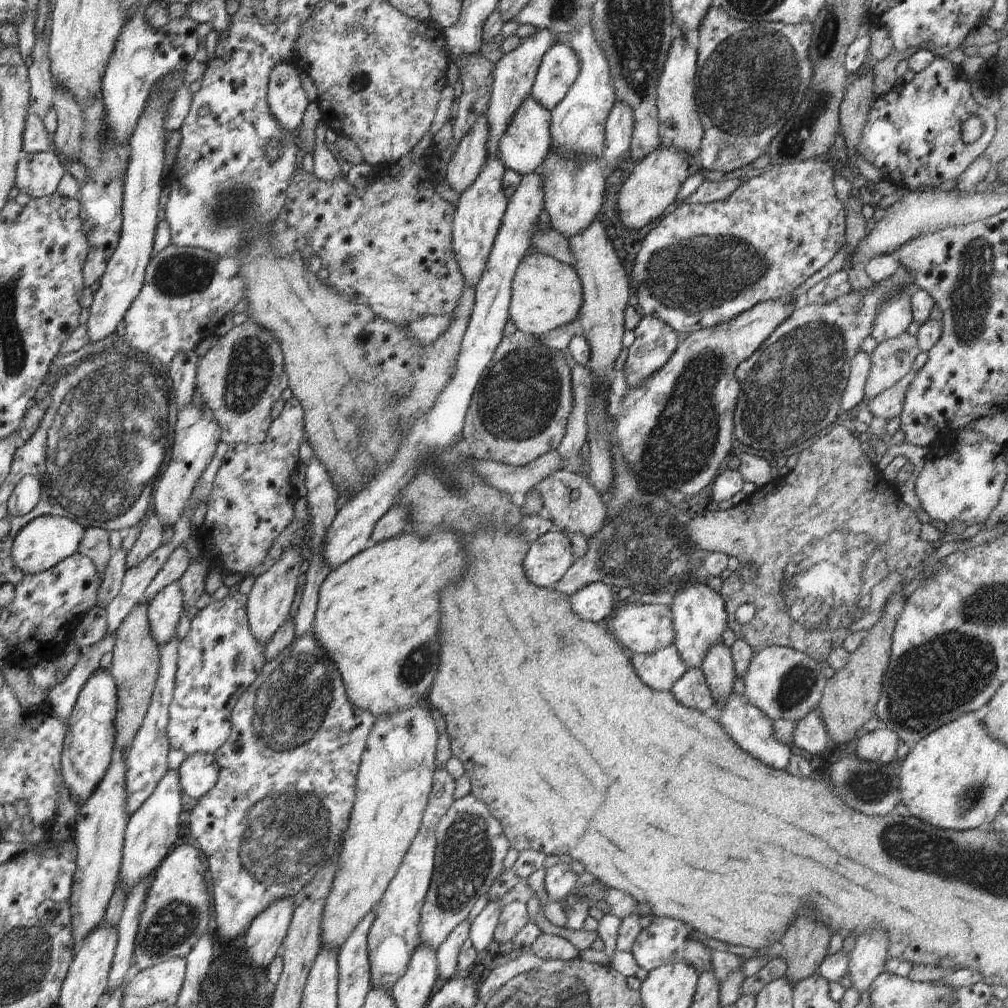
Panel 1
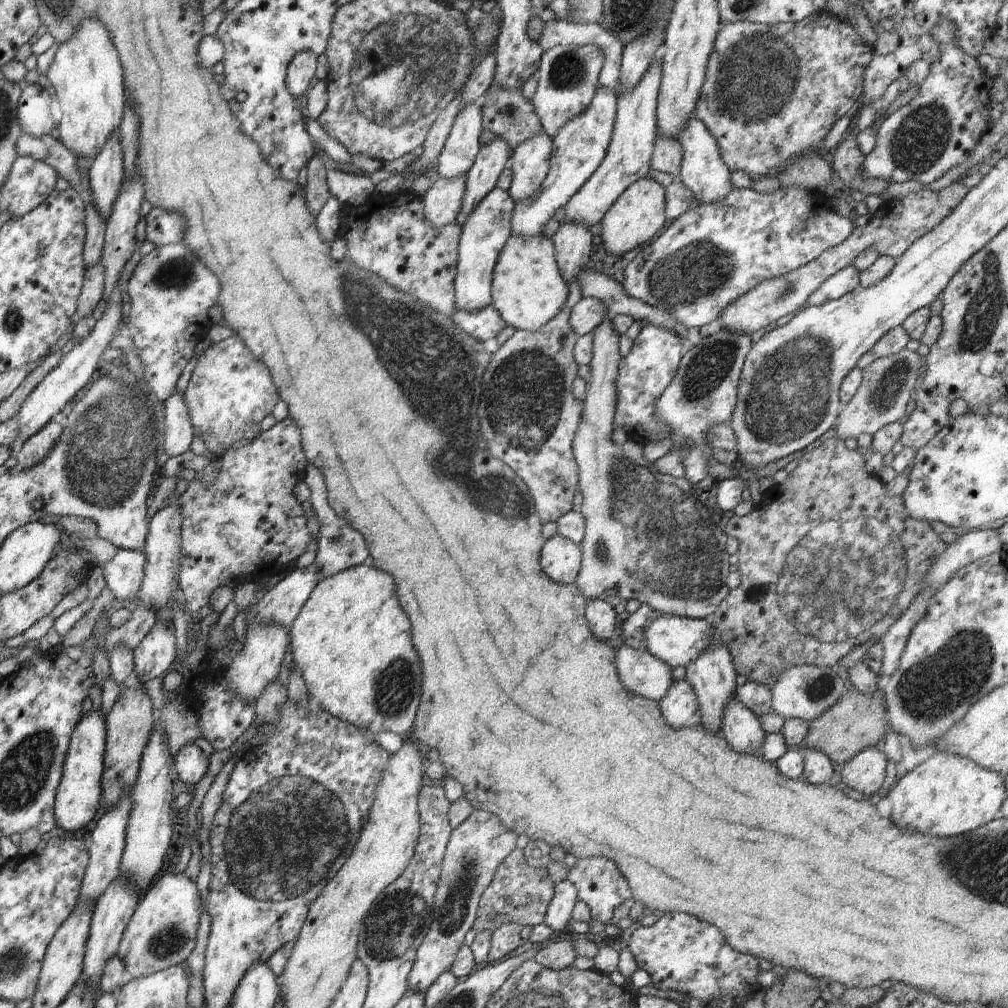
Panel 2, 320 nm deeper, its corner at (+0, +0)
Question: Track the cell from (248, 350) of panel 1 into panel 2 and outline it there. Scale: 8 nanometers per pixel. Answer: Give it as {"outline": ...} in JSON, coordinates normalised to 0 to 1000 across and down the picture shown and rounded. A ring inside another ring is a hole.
{"outline":[[[234,333],[210,340],[197,353],[182,396],[191,431],[196,431],[215,452],[240,435],[254,435],[259,429],[257,421],[266,412],[270,412],[274,399],[278,397],[266,365],[255,358]]]}

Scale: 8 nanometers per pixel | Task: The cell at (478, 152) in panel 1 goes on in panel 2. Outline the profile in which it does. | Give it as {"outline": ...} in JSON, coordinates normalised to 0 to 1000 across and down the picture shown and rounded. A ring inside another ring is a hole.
{"outline":[[[462,174],[447,178],[437,176],[418,195],[420,209],[427,224],[436,227],[451,220],[458,204],[461,177]]]}

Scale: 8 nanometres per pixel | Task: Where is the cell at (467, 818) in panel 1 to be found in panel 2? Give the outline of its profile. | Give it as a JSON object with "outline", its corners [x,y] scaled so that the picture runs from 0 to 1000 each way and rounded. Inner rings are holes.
{"outline":[[[468,805],[456,819],[447,823],[431,890],[431,915],[414,940],[414,949],[405,967],[405,983],[422,988],[426,978],[439,964],[446,962],[456,939],[460,938],[462,925],[469,921],[480,882],[488,875],[494,858],[512,841],[513,827],[484,805]]]}

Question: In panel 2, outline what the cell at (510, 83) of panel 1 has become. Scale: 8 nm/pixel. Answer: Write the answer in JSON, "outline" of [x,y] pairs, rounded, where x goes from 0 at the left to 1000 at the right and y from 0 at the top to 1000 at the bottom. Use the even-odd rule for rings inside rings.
{"outline":[[[494,136],[486,143],[477,145],[470,163],[462,173],[458,204],[451,220],[456,226],[468,212],[472,203],[493,185],[496,172],[506,161],[505,143]]]}

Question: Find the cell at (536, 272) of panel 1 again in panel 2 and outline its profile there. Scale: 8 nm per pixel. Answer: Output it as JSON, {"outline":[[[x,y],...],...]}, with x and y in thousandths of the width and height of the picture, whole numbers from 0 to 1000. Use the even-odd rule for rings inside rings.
{"outline":[[[507,232],[494,253],[487,285],[487,304],[496,311],[504,323],[512,325],[513,328],[530,329],[538,325],[560,306],[564,293],[564,283],[560,280],[553,263],[550,241],[540,232],[529,235]]]}

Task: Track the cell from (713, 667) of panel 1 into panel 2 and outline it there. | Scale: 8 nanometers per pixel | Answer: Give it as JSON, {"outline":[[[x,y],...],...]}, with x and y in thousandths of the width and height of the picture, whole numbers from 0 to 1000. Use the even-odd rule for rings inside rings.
{"outline":[[[726,692],[718,705],[714,727],[732,747],[757,752],[755,742],[759,726],[752,711],[731,692]]]}

